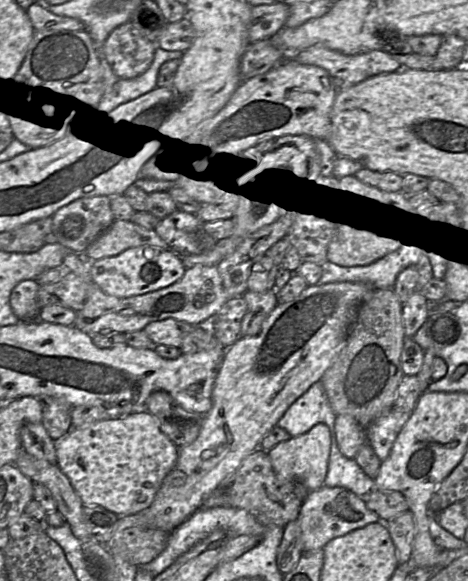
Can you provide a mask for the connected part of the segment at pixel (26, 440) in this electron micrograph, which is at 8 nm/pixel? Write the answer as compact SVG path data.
M26 423L20 430L22 448L30 455L57 464L56 441L40 423Z

